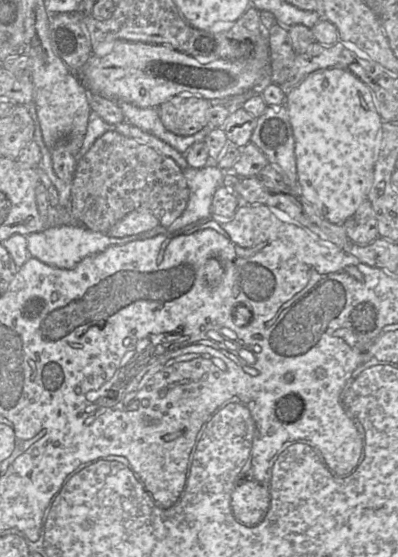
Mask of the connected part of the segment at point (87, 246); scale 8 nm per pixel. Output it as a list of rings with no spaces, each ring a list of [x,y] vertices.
[[[70,224],[70,225],[61,225],[61,226],[56,226],[56,227],[50,227],[48,229],[45,229],[44,231],[29,234],[28,236],[26,236],[26,238],[27,238],[27,249],[28,249],[28,252],[31,257],[34,257],[49,266],[56,267],[59,269],[72,269],[84,258],[97,254],[99,252],[102,252],[111,245],[122,245],[122,244],[126,244],[128,242],[135,241],[135,240],[143,240],[143,239],[138,239],[138,235],[130,235],[130,236],[126,236],[126,237],[122,237],[122,238],[111,237],[111,236],[108,236],[106,233],[91,231],[80,224]]]

